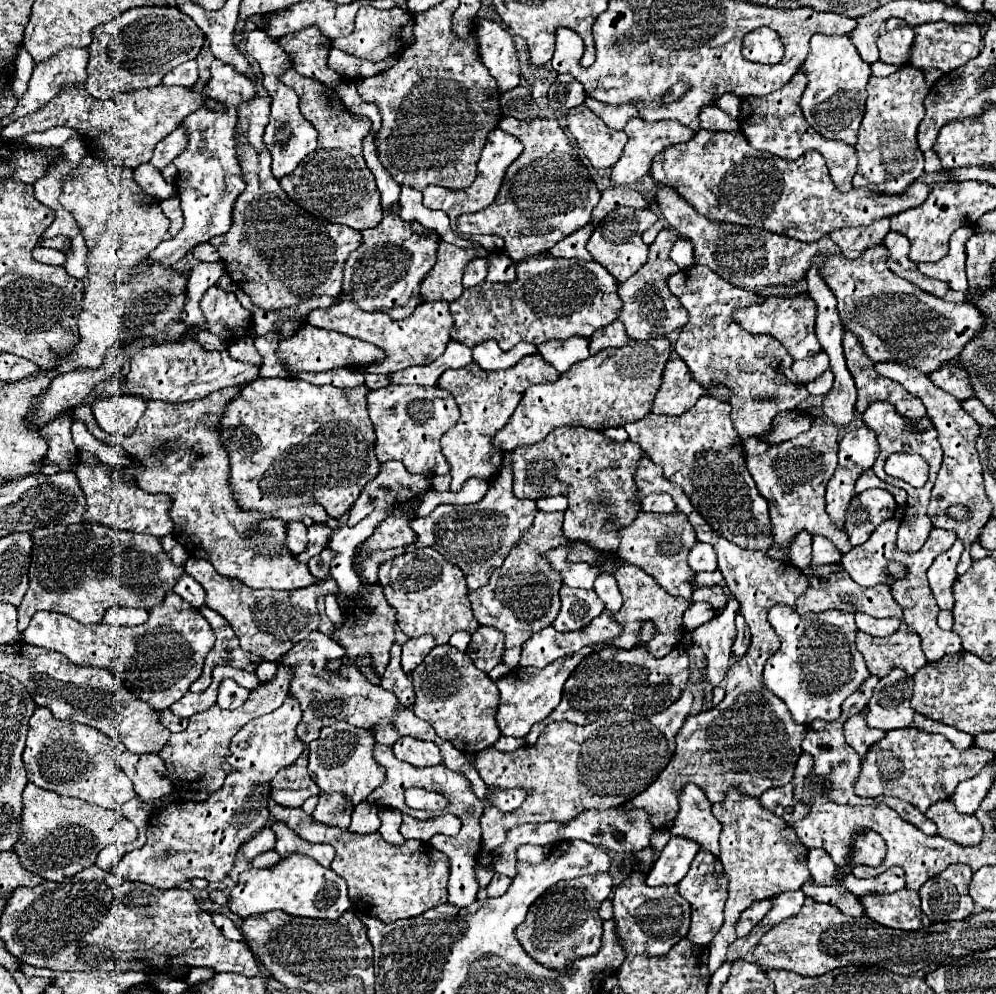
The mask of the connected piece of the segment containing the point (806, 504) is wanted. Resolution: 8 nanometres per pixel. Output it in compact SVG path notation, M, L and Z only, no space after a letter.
M822 417L814 419L814 429L810 429L810 433L802 433L802 437L794 437L794 441L786 441L786 445L768 447L766 453L746 459L746 467L752 479L756 481L760 495L770 503L768 511L770 511L772 537L774 537L774 545L766 551L770 559L788 561L788 547L800 531L830 539L840 553L852 549L846 533L834 529L824 509L826 483L834 475L836 461L838 461L838 429L834 429L834 425L830 425Z

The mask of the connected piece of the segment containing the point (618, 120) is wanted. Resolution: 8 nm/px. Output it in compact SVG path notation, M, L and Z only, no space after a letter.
M586 97L586 107L590 107L590 111L598 113L606 125L610 125L612 129L624 129L626 121L636 117L636 109L632 105L620 105L620 107L614 107L614 105L608 105L608 103L602 103L602 101L594 101L590 97Z

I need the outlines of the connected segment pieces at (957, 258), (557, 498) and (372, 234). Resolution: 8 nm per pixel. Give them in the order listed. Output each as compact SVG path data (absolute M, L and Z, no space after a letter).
M962 227L958 229L952 237L950 237L950 249L948 253L936 261L936 263L920 263L918 269L934 279L946 281L950 285L950 289L956 291L966 291L968 283L966 283L966 241L974 235L972 227Z
M552 495L552 497L542 497L536 501L540 511L566 511L568 507L568 497L566 495Z
M372 131L362 139L362 151L364 151L366 165L370 167L370 171L376 177L378 191L382 193L384 219L374 229L362 231L362 245L350 253L350 257L344 265L340 297L352 297L352 301L362 311L382 311L382 313L390 315L392 319L404 319L412 313L412 305L422 303L418 297L418 289L420 289L422 277L426 277L426 273L436 263L436 241L438 239L436 239L436 235L432 235L432 237L416 235L398 215L390 213L390 207L394 203L398 203L400 185L380 165L378 157L376 157L376 145L374 145Z

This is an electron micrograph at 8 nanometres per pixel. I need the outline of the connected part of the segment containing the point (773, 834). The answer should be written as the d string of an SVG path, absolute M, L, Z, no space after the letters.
M730 789L730 793L722 803L712 805L712 815L722 825L720 861L724 867L724 875L728 879L724 925L708 945L710 951L708 969L710 973L716 973L716 969L726 961L728 945L736 941L734 927L738 915L754 901L772 899L778 893L800 889L810 879L810 873L806 867L808 849L798 841L794 829L790 829L790 825L780 817L776 817L774 813L764 811L756 797L746 797L736 789Z

